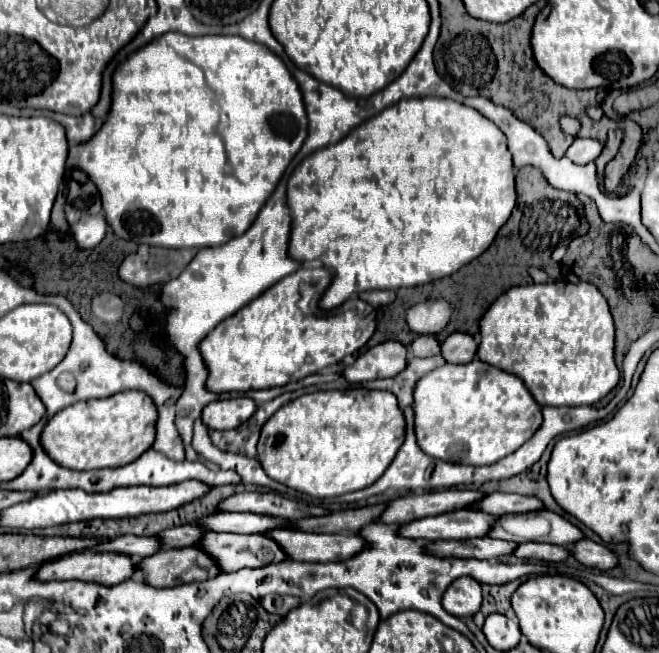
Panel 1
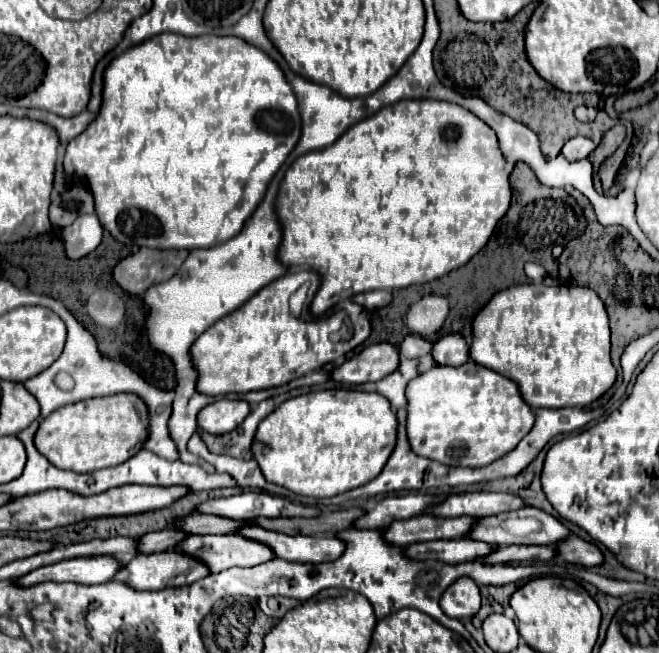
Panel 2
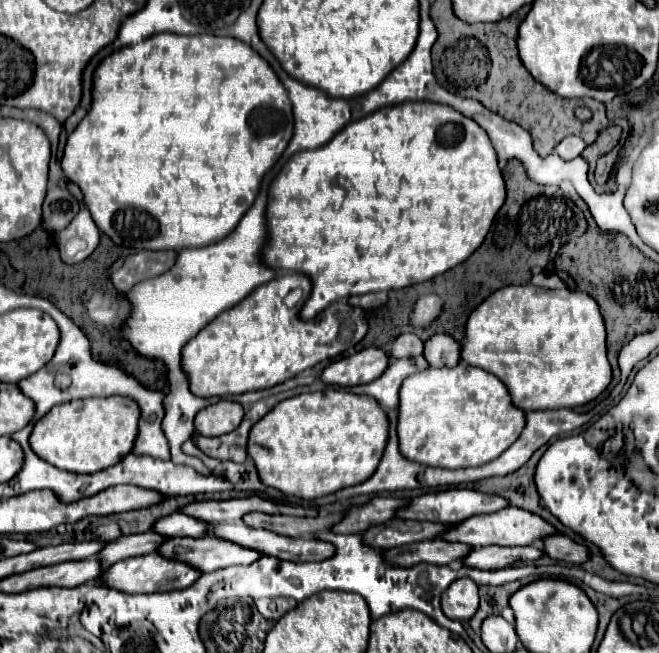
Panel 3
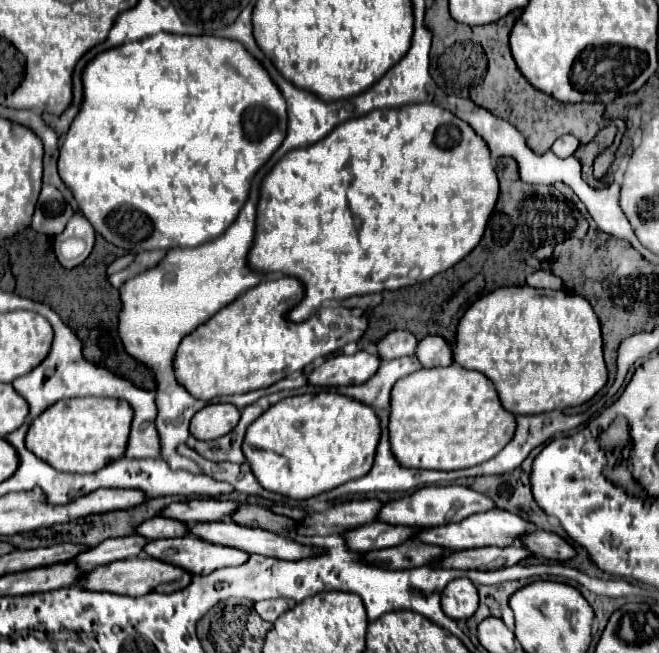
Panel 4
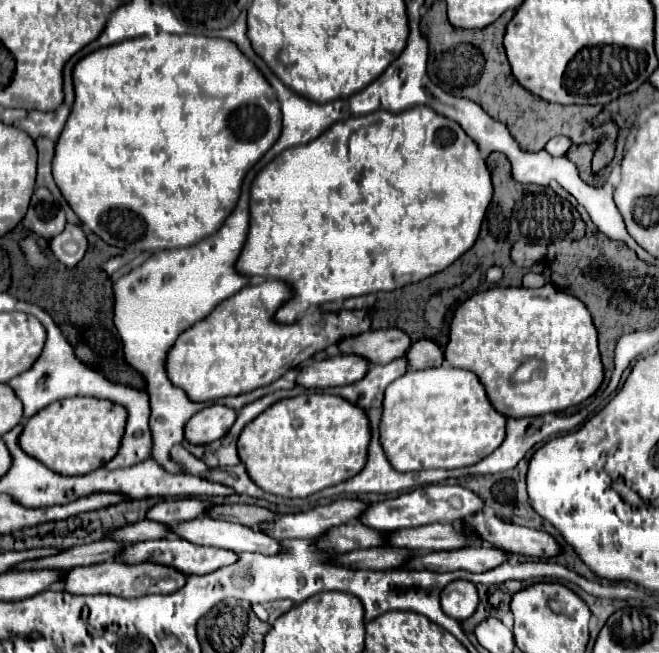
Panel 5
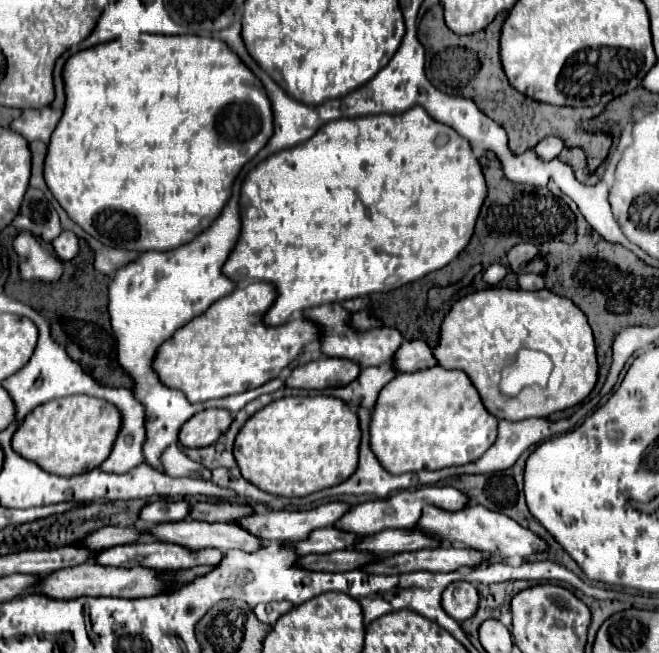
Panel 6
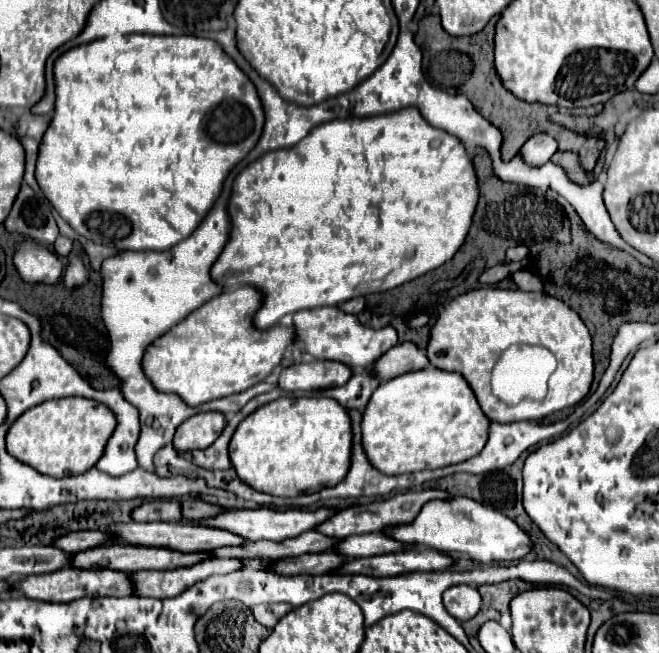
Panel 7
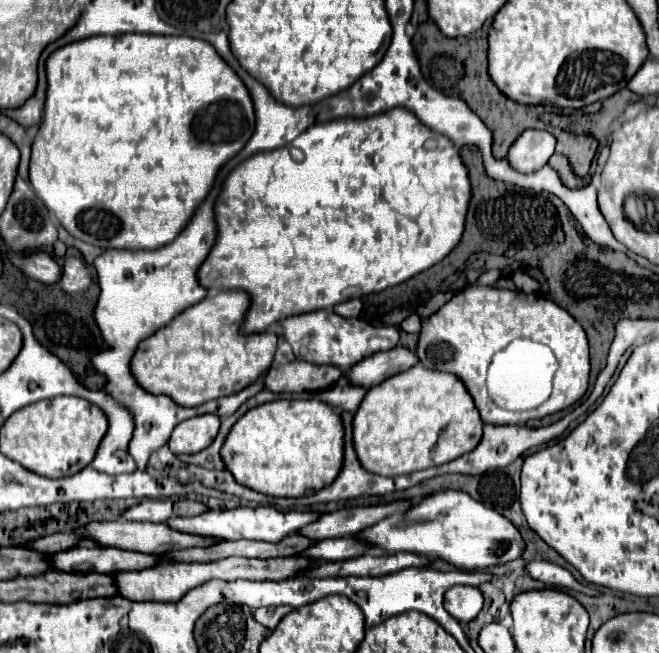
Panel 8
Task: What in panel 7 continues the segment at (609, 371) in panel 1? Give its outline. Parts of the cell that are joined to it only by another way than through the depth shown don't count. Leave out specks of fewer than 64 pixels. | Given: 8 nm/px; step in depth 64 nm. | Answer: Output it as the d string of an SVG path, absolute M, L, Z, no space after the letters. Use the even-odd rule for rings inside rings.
M480 288L454 298L450 304L444 306L438 320L434 322L426 354L432 366L448 372L458 372L468 380L474 394L480 394L480 408L492 422L538 420L556 410L576 406L590 392L594 380L592 336L586 324L566 302L546 292ZM514 344L544 346L556 356L556 380L548 380L548 392L544 392L544 400L528 398L520 404L504 404L504 400L500 400L500 374L496 362L506 350L508 352L502 356L500 362L518 362L520 348Z

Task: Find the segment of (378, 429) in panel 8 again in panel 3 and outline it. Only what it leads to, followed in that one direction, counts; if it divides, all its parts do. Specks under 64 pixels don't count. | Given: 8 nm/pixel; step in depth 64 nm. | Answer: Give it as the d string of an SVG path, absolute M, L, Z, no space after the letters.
M460 362L454 368L426 368L424 372L412 374L402 382L398 420L400 450L406 458L420 464L442 468L470 468L488 464L518 440L524 426L526 412L514 406L506 384L482 368Z

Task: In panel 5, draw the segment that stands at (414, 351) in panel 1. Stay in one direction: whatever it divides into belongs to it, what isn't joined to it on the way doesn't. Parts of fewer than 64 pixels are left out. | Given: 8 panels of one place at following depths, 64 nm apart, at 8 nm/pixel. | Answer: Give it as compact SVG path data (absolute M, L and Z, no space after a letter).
M398 328L366 332L352 340L342 340L338 348L342 352L354 352L366 356L370 364L388 364L400 356L406 356L410 348L410 336Z

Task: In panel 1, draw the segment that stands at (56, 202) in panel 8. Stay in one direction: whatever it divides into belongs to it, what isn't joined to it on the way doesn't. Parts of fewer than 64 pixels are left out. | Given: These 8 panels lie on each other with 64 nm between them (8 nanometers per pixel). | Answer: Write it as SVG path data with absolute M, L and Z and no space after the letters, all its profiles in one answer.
M168 32L156 38L152 44L146 44L144 48L130 54L116 68L110 118L104 122L104 126L94 138L70 148L68 166L78 166L84 172L88 172L88 176L92 176L92 182L100 188L100 196L104 200L106 220L120 238L148 246L162 246L162 248L204 248L204 246L226 244L228 240L242 236L252 226L260 208L268 202L268 198L276 190L288 164L302 148L306 138L308 138L308 114L300 86L286 68L286 64L282 62L282 58L276 56L268 46L250 42L242 36L220 36L220 34L184 36L180 32Z

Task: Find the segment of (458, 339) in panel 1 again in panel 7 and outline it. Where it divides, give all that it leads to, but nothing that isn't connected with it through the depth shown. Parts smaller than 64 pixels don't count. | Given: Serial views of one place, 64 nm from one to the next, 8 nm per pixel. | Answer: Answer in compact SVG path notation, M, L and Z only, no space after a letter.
M402 342L396 348L388 350L374 366L372 372L380 380L390 380L400 374L422 370L428 366L428 356L412 342Z

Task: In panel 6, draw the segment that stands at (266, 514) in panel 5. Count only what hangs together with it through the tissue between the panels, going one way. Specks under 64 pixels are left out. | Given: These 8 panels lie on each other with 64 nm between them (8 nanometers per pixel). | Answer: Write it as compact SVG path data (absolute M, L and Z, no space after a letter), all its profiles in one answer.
M196 502L192 504L190 518L204 522L236 522L244 516L252 516L256 512L252 506L240 504L212 504L212 502Z

